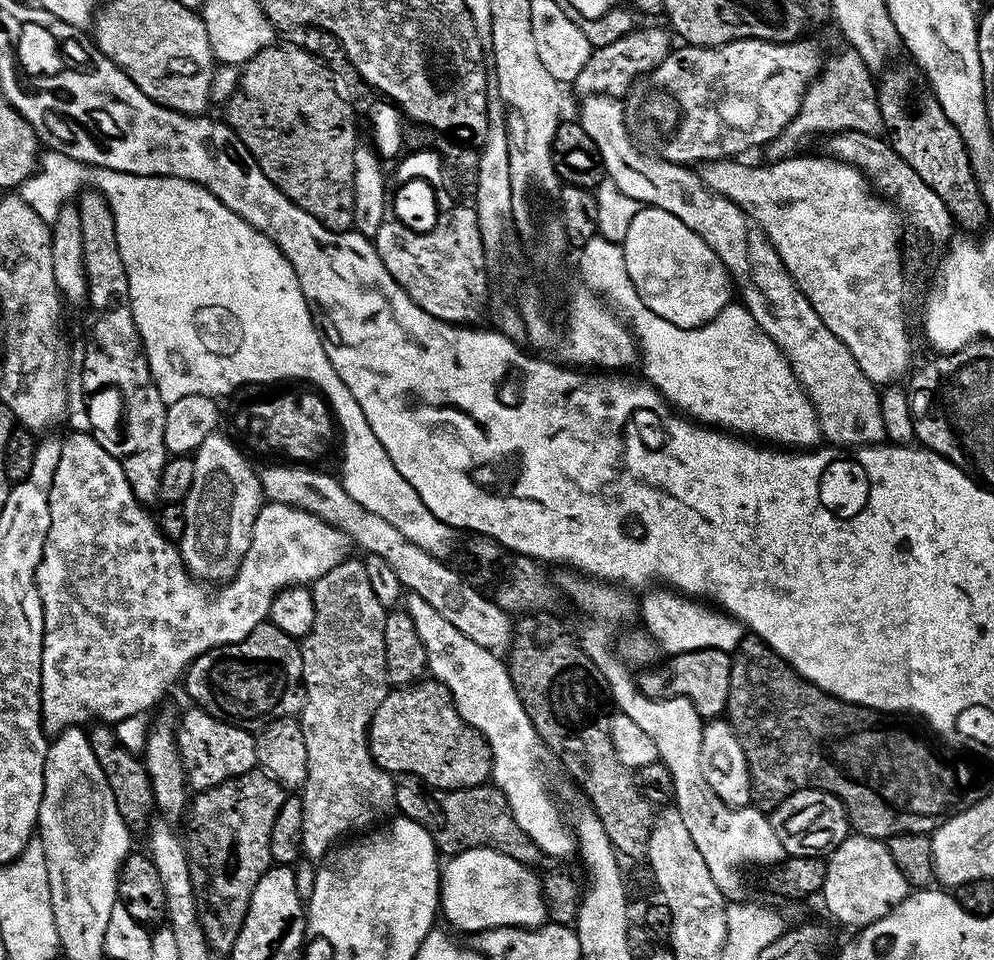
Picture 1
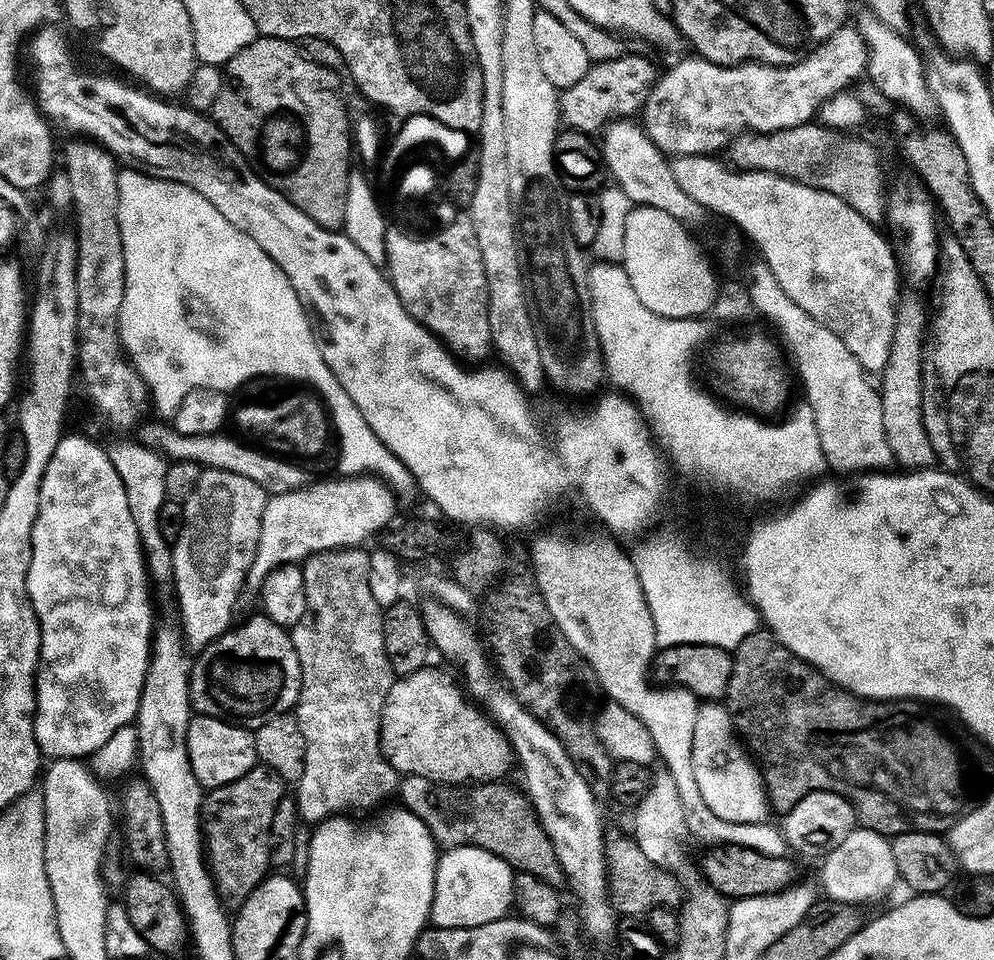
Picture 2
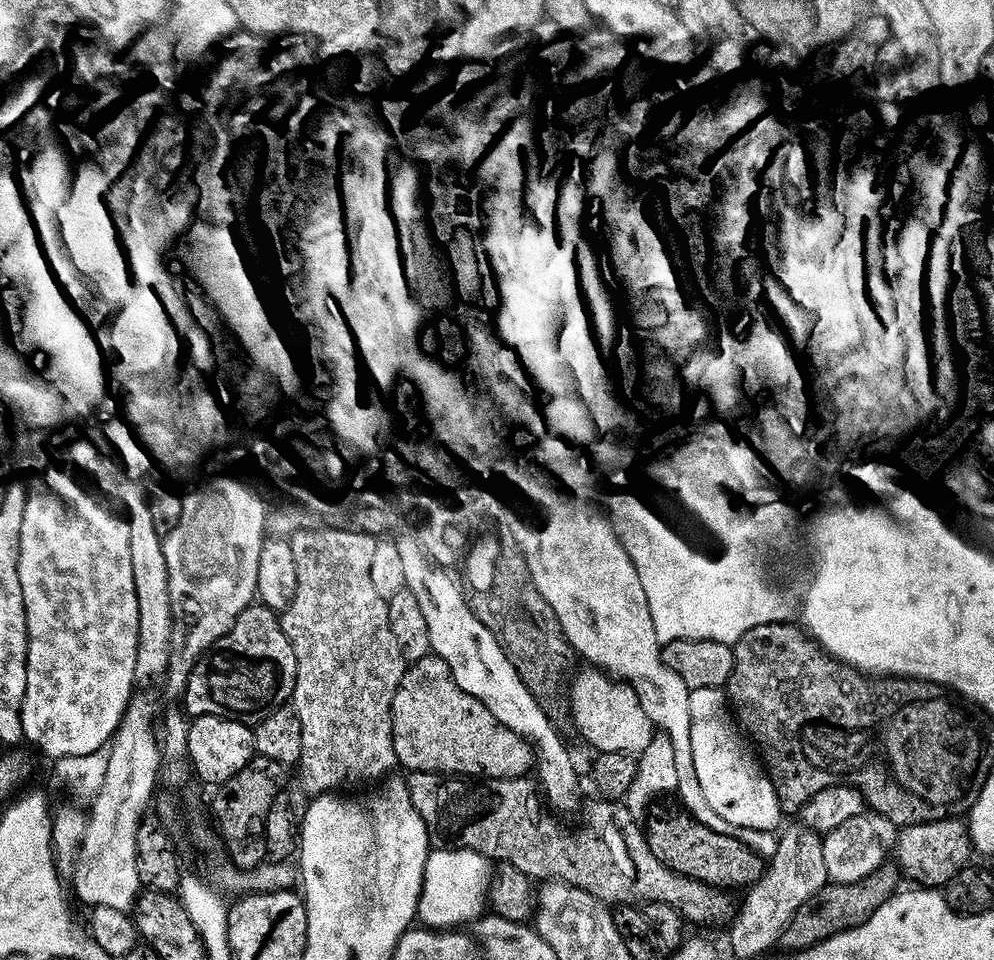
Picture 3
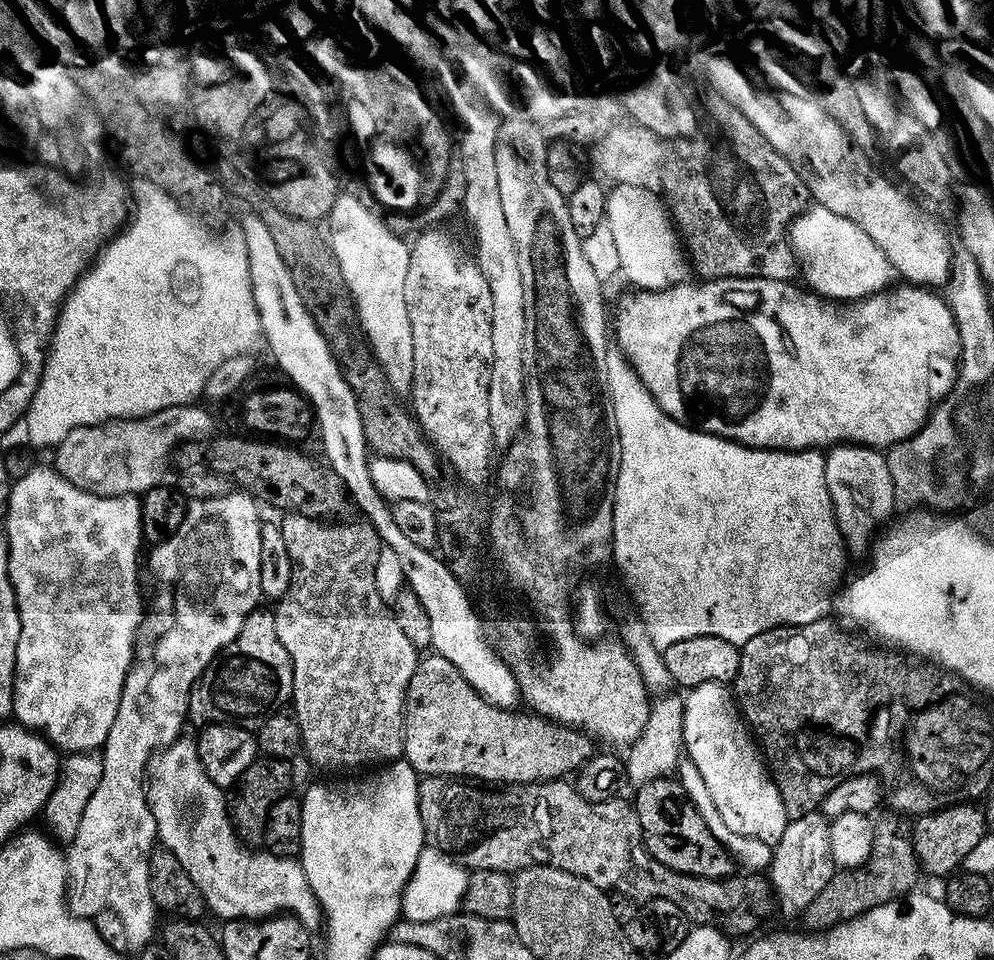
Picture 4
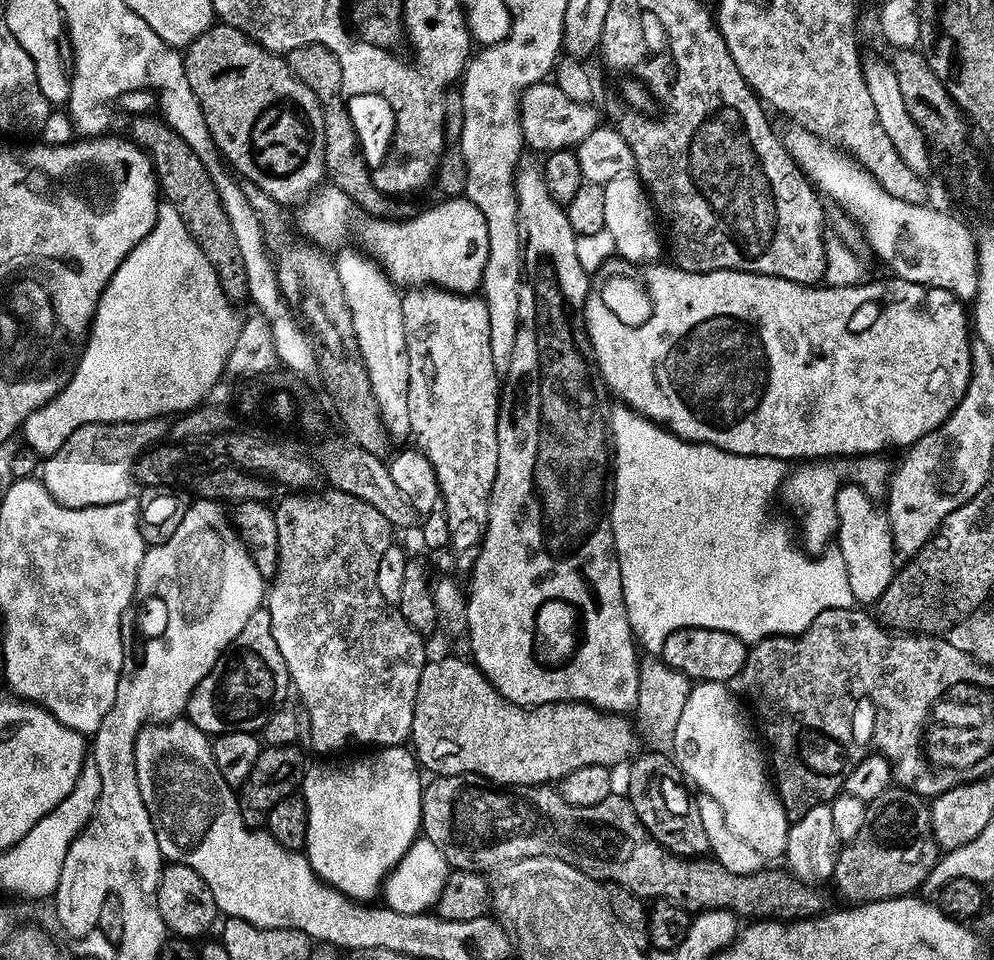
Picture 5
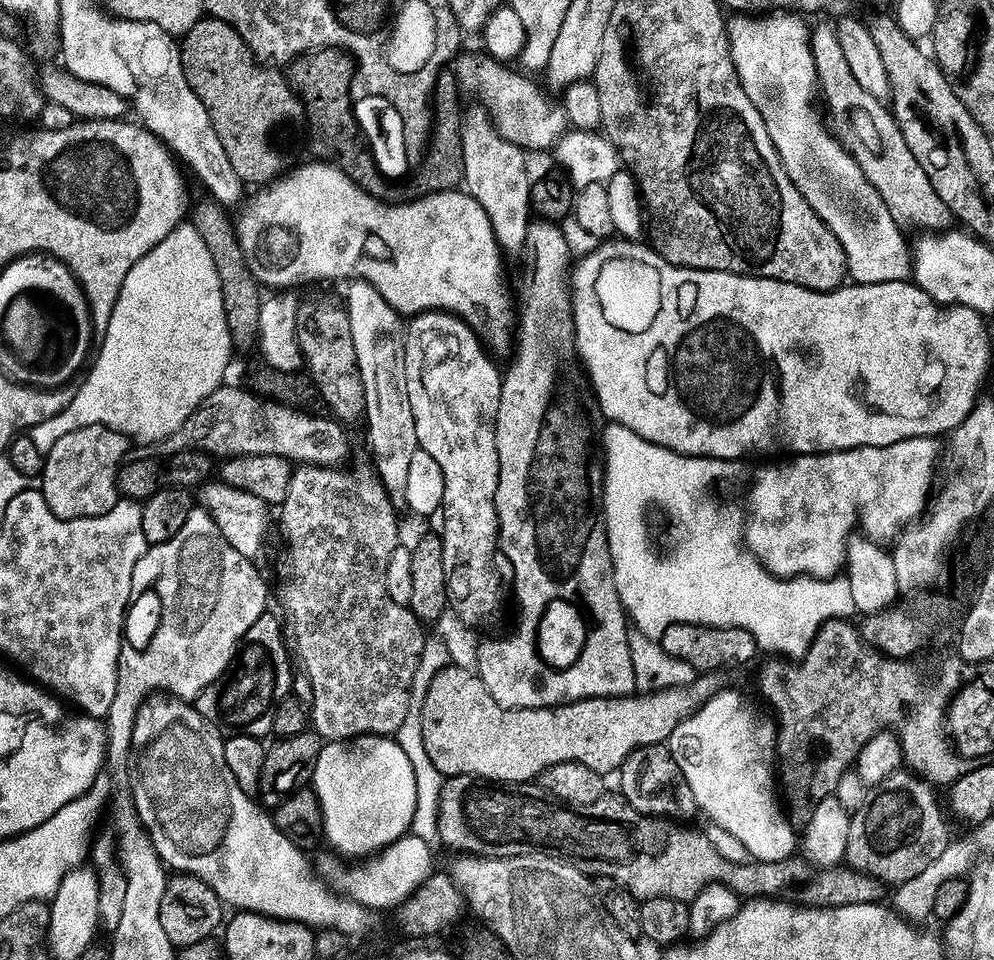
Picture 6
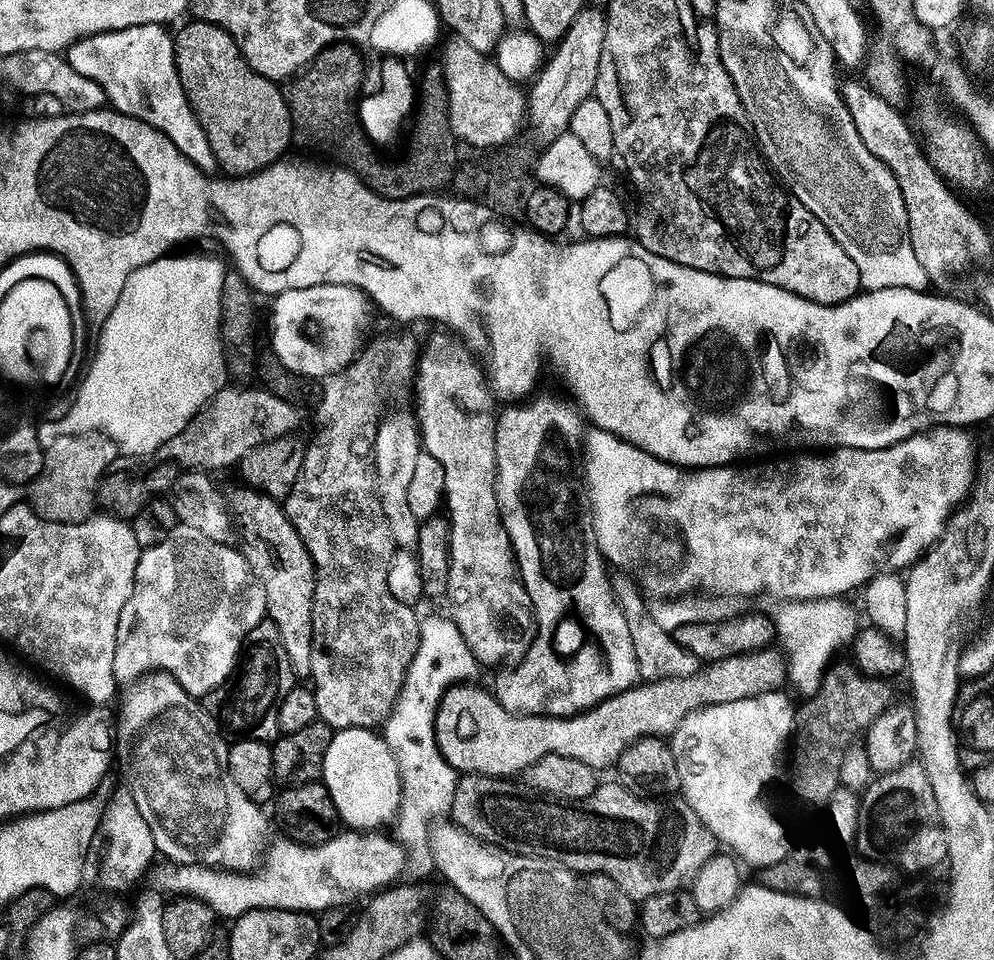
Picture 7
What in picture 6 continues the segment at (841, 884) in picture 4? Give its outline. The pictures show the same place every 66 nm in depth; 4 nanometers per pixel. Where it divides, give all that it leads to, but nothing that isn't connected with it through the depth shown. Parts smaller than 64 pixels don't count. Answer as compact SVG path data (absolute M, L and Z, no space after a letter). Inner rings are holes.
M908 770L894 771L876 785L869 787L864 803L851 813L849 837L844 854L847 867L879 880L885 886L895 886L914 878L914 874L920 873L928 863L934 862L934 858L938 858L938 854L946 850L950 833L948 824L940 813L940 804L932 791L932 784Z

